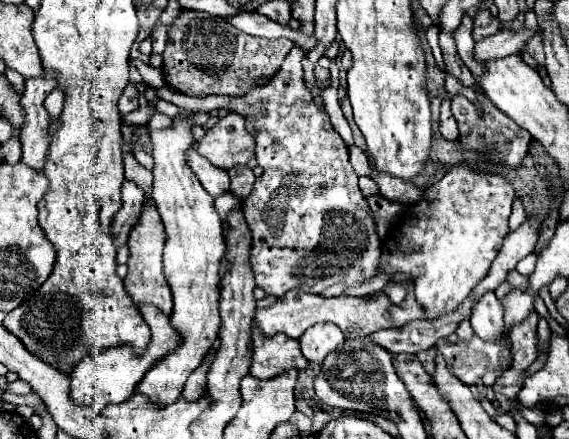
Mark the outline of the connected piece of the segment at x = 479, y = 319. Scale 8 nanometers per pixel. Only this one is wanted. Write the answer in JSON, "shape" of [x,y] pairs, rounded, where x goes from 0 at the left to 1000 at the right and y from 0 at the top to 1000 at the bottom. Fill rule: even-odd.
{"shape":[[[852,665],[828,706],[828,743],[849,774],[873,774],[880,765],[880,692],[870,665]]]}

